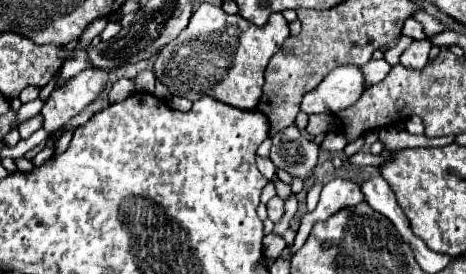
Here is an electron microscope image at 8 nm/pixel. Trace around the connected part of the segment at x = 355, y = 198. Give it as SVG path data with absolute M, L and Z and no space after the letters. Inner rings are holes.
M331 179L321 191L321 199L319 199L317 209L305 213L303 221L300 221L299 229L291 247L291 254L302 247L315 221L325 221L327 217L331 217L339 209L353 207L353 205L361 203L363 199L365 197L363 197L359 183L355 183L351 179Z

